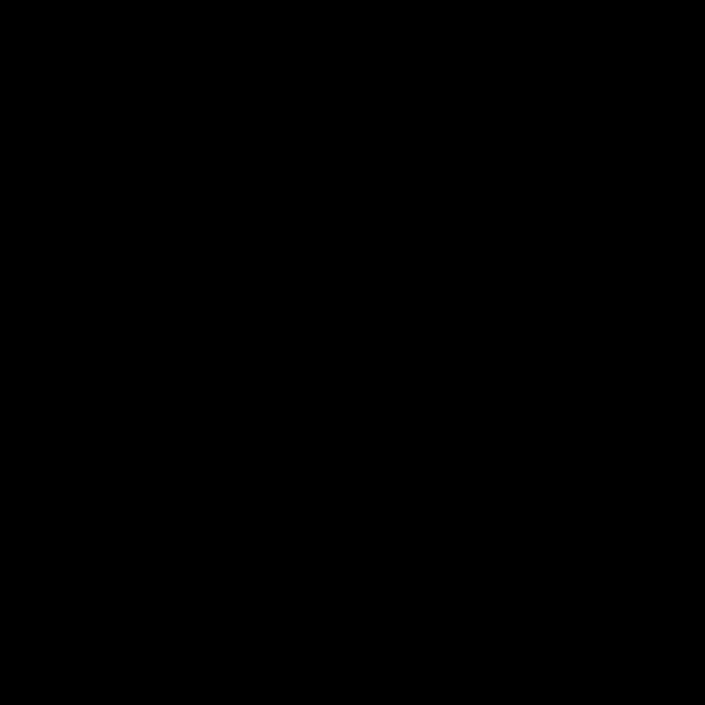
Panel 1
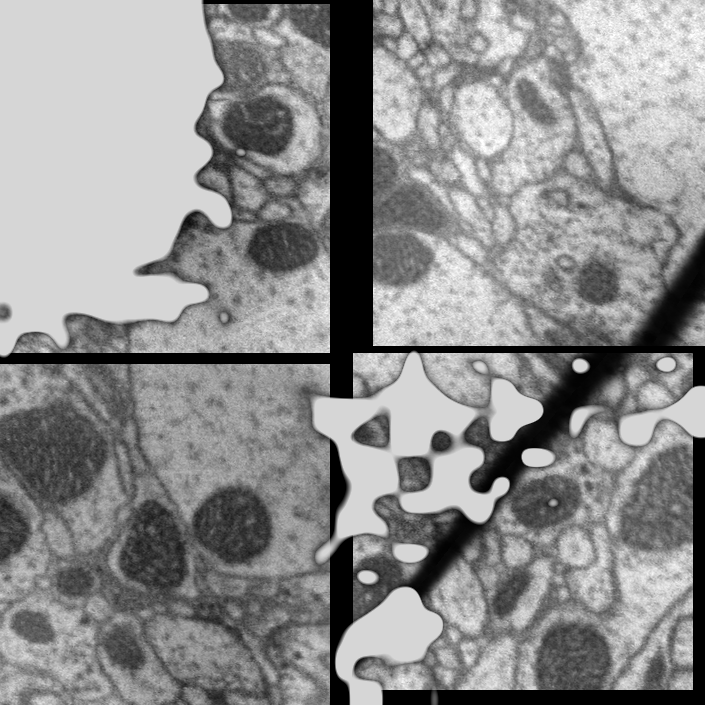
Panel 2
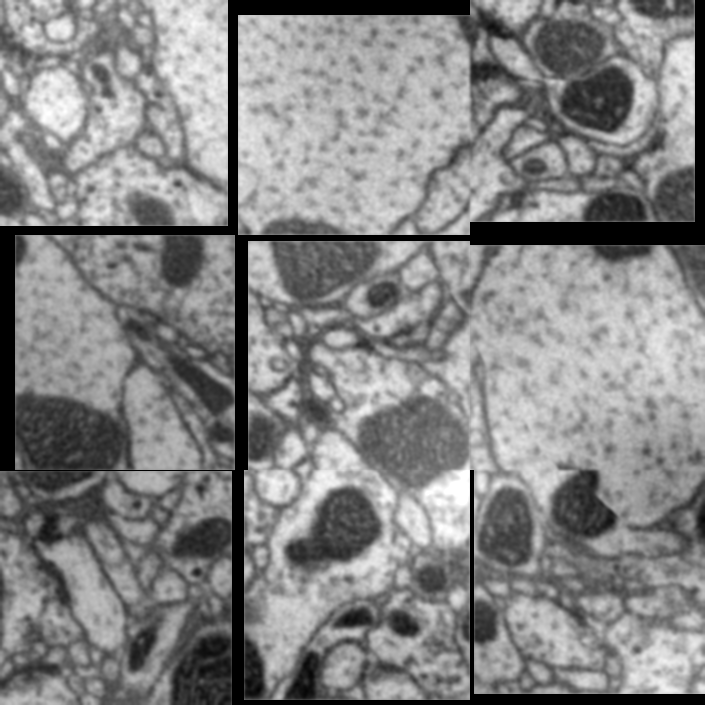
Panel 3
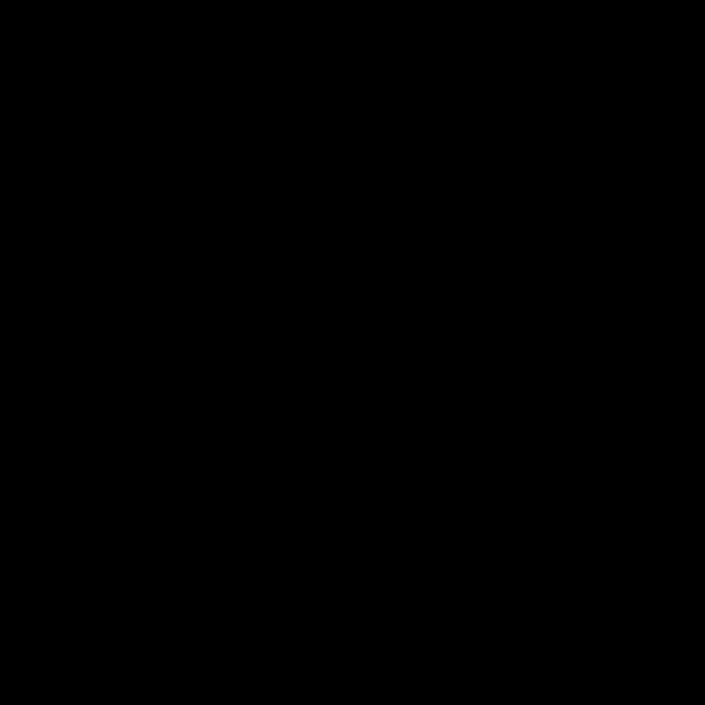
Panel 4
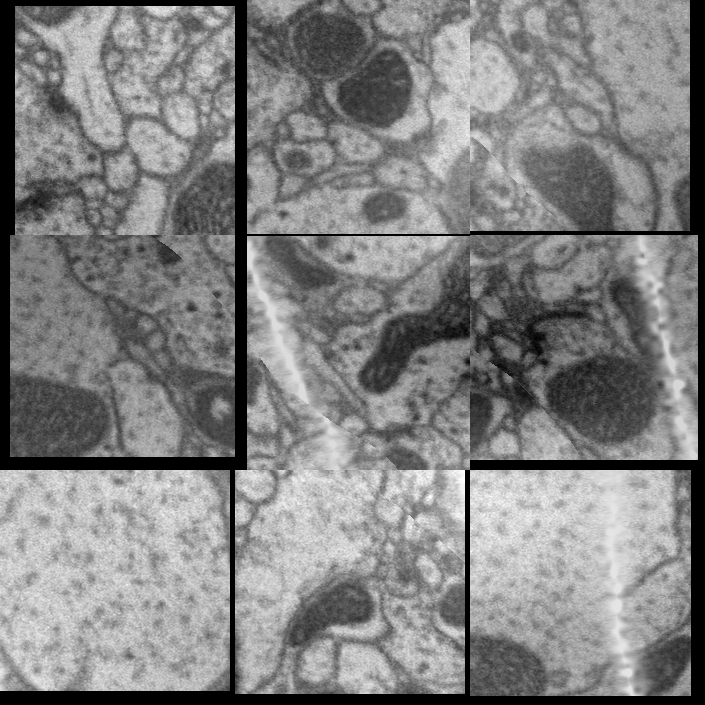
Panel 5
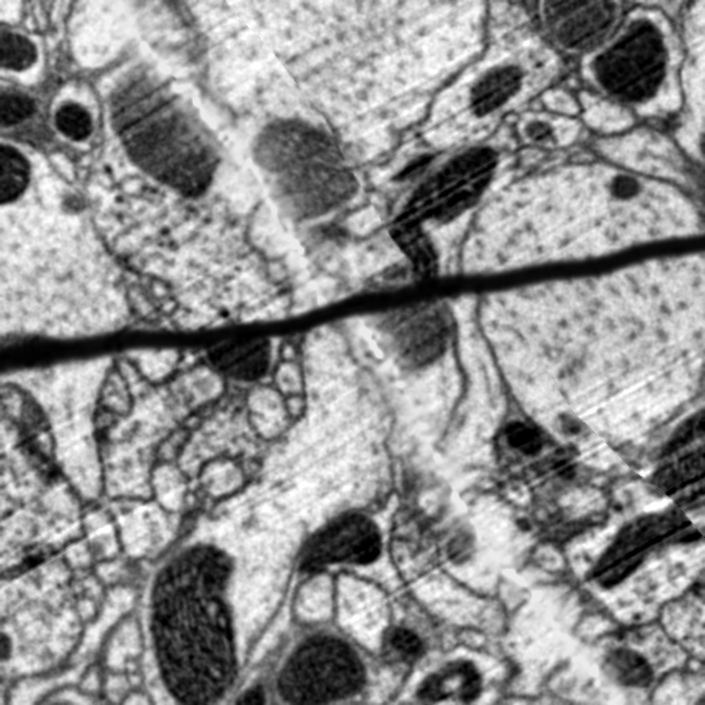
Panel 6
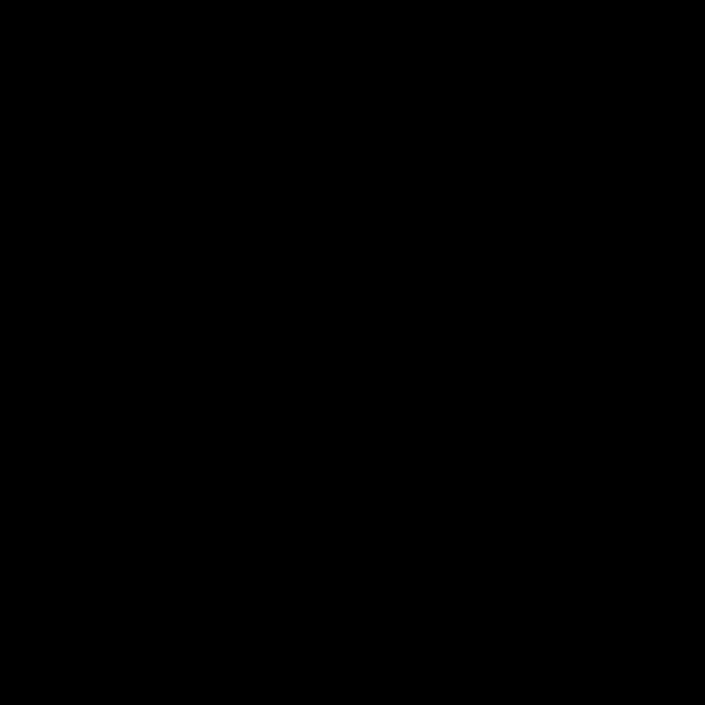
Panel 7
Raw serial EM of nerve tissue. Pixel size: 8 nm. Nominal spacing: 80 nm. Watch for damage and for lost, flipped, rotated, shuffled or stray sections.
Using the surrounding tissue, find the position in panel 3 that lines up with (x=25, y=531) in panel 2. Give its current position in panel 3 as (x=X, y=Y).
(x=390, y=527)

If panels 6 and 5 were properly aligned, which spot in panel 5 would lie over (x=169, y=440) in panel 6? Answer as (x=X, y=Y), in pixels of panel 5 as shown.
(x=172, y=60)

